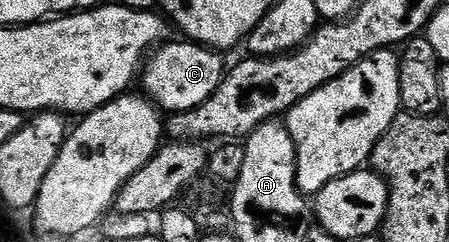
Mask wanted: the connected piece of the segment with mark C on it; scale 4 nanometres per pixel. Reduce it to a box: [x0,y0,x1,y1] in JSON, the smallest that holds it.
[141,39,225,115]

